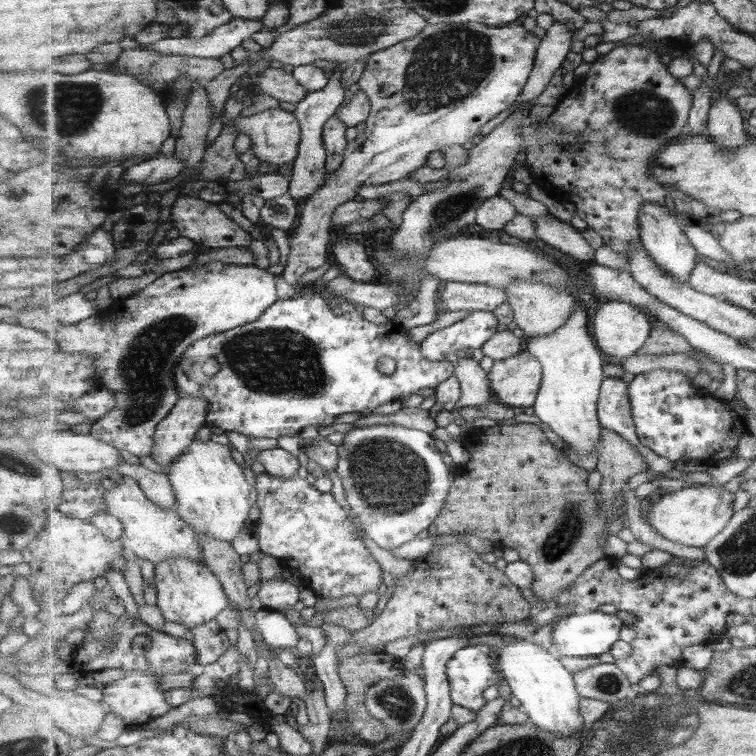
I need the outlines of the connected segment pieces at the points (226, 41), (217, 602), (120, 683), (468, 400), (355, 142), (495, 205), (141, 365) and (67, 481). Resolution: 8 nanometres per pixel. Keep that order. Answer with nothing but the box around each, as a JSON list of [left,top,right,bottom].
[[141,18,264,58],[156,557,229,628],[101,670,171,726],[454,355,495,408],[281,20,541,286],[476,194,518,230],[38,261,280,456],[58,468,124,522]]

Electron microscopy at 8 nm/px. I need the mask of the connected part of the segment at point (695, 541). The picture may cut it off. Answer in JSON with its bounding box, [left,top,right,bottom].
[647,481,736,548]

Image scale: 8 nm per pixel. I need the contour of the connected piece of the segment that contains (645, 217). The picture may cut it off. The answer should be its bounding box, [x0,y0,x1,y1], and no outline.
[639,203,699,282]

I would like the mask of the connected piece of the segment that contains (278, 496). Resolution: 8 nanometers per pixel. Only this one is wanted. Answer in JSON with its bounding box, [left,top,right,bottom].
[253,471,383,598]

